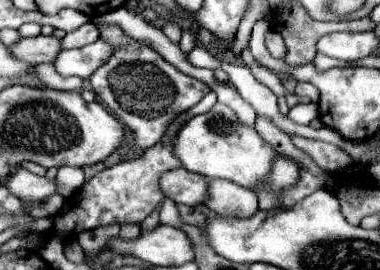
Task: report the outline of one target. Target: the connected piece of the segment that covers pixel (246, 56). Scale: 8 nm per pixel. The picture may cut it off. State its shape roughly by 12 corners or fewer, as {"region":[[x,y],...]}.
{"region":[[249,50],[241,57],[254,77],[277,97],[286,94],[281,80],[257,63]]}

